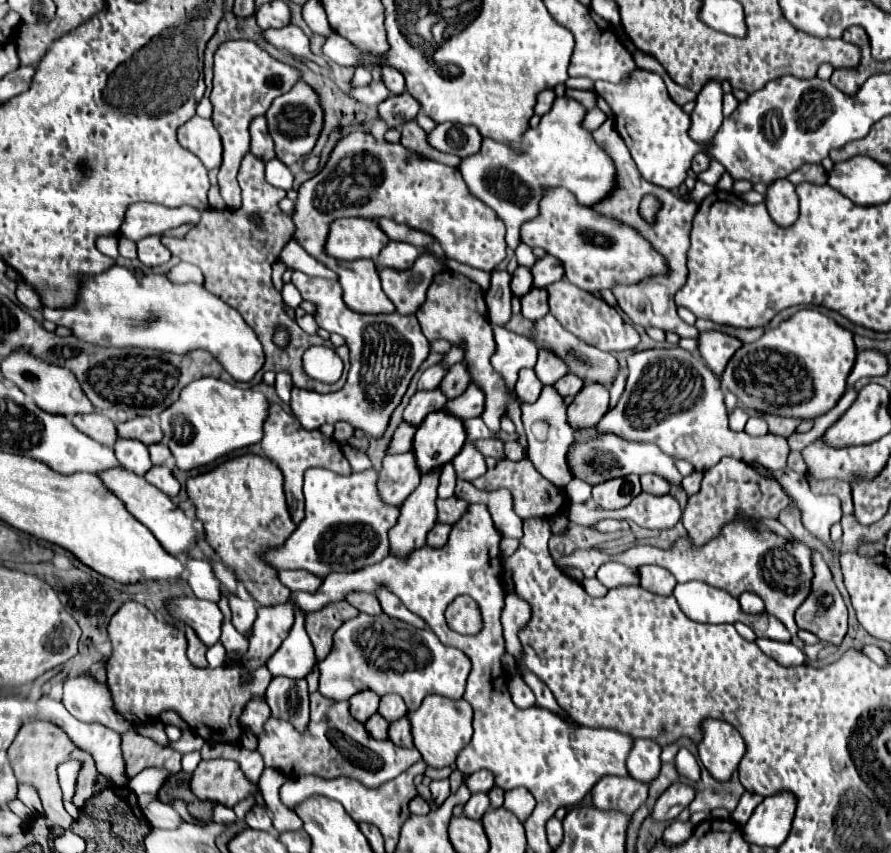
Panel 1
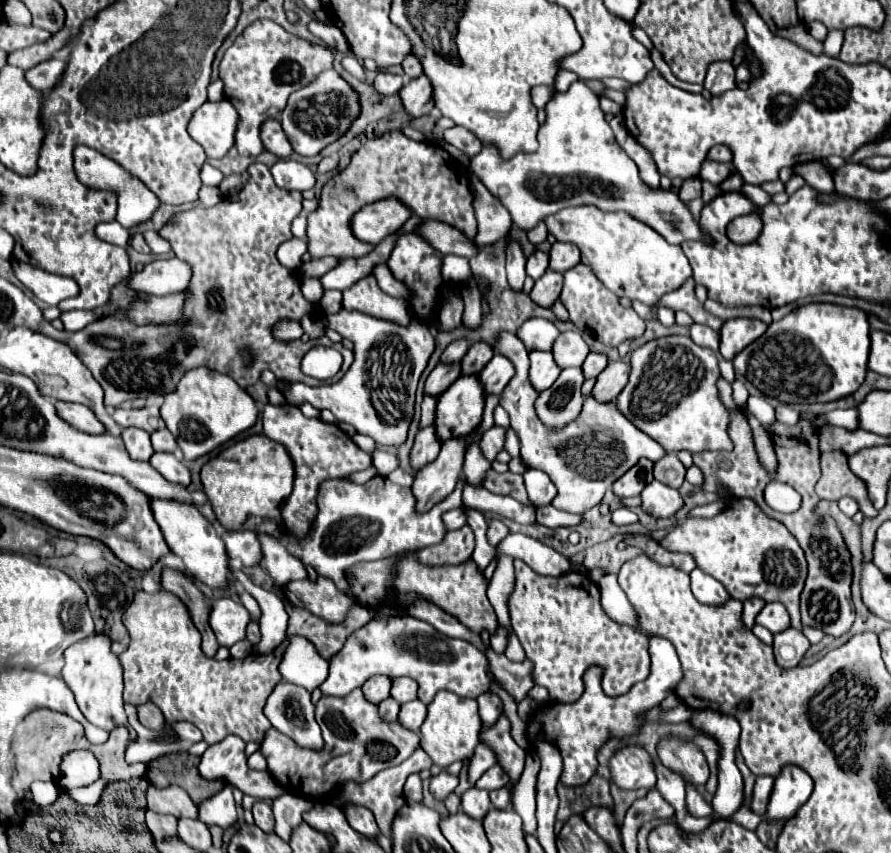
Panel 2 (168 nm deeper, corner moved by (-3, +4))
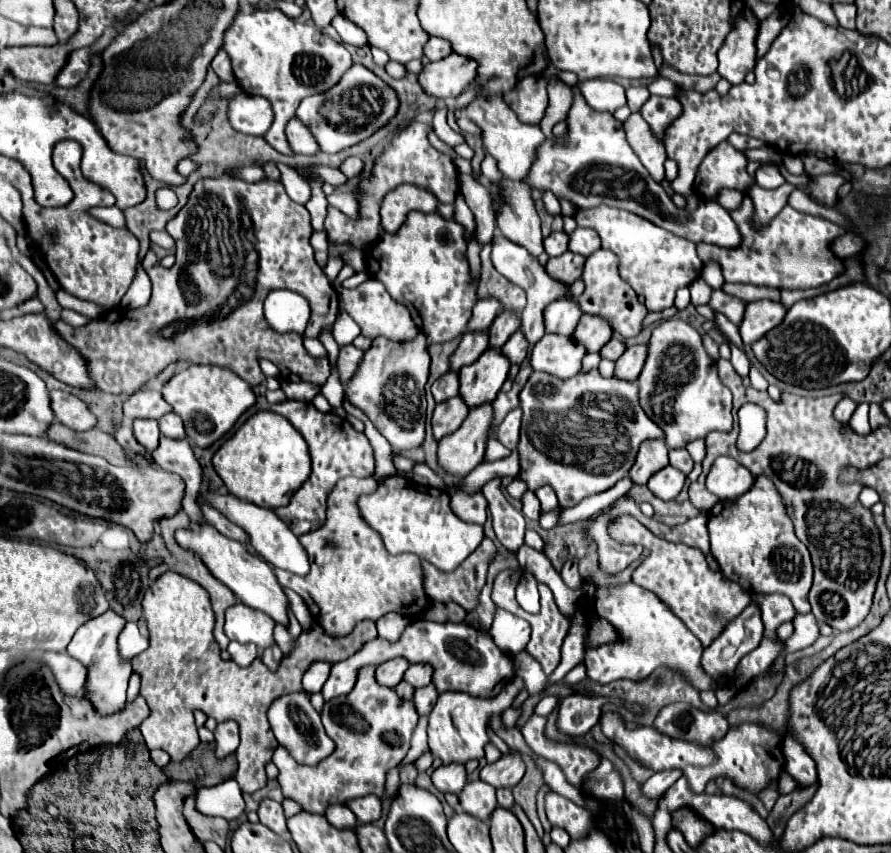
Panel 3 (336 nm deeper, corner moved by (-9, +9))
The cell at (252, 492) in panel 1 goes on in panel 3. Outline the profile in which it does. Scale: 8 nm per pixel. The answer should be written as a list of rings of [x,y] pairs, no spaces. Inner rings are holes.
[[[257,412],[251,416],[213,456],[213,468],[225,482],[229,494],[249,500],[261,508],[275,510],[289,504],[293,492],[309,478],[311,460],[303,436],[279,414]]]

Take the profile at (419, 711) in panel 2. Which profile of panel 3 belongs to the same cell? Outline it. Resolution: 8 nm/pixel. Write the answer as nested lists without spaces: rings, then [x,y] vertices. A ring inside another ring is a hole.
[[[433,684],[425,688],[417,688],[413,694],[413,704],[419,716],[427,716],[433,710],[435,702],[437,702],[437,690],[433,688]]]

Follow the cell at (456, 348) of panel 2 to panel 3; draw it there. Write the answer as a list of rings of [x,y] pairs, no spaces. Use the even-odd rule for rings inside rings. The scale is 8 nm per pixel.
[[[493,298],[479,300],[473,306],[473,314],[467,324],[467,332],[485,332],[485,328],[489,328],[489,324],[493,324],[499,310],[501,310],[501,304],[497,300],[493,300]]]

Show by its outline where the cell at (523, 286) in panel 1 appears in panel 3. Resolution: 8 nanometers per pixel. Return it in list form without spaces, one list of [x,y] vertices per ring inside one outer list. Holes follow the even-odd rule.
[[[565,232],[549,234],[549,236],[543,240],[543,246],[545,246],[545,252],[549,254],[549,258],[555,258],[555,256],[561,256],[563,252],[567,252],[565,244],[567,244],[567,234],[565,234]]]

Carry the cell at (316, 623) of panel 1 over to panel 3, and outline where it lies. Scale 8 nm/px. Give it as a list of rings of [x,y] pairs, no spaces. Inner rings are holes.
[[[165,572],[149,586],[149,590],[143,596],[141,606],[143,606],[143,616],[145,616],[145,622],[149,628],[149,648],[143,650],[139,656],[135,656],[131,660],[131,666],[133,666],[133,672],[141,676],[141,696],[147,698],[149,708],[151,708],[151,716],[139,728],[145,742],[147,742],[147,748],[161,748],[171,756],[173,762],[177,762],[177,760],[185,758],[199,744],[195,716],[193,716],[195,710],[201,710],[215,720],[235,720],[239,724],[241,744],[239,744],[239,758],[237,758],[239,768],[233,778],[239,782],[241,790],[249,792],[249,794],[257,792],[265,786],[265,782],[267,782],[265,764],[271,762],[273,750],[277,748],[277,738],[273,736],[271,726],[267,722],[267,710],[269,710],[271,702],[277,696],[301,690],[301,676],[313,660],[323,660],[323,662],[345,660],[345,658],[353,656],[365,642],[369,642],[377,636],[373,620],[363,620],[353,628],[351,634],[337,636],[337,638],[325,634],[325,630],[319,624],[313,624],[313,628],[309,632],[301,632],[301,636],[295,638],[293,650],[287,656],[283,656],[283,660],[279,662],[279,668],[275,672],[269,670],[261,662],[261,658],[255,658],[247,668],[241,668],[233,660],[223,660],[219,656],[219,646],[213,638],[215,616],[211,610],[209,594],[197,582],[193,582],[181,574],[175,574],[175,572]]]

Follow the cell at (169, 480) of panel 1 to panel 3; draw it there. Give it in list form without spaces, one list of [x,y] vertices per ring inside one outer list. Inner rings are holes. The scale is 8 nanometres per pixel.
[[[163,436],[159,446],[151,452],[151,456],[153,456],[153,460],[157,460],[157,464],[161,464],[163,470],[169,470],[183,478],[183,482],[187,486],[185,498],[183,498],[183,510],[191,518],[191,524],[197,524],[201,520],[201,510],[195,502],[195,496],[201,488],[203,468],[197,462],[197,458],[193,456],[189,442],[187,440],[169,440]]]

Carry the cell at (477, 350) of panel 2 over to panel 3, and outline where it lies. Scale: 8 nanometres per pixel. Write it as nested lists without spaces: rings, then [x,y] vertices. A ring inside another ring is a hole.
[[[499,312],[489,328],[489,348],[501,350],[505,340],[509,340],[509,336],[517,330],[517,322],[519,320],[513,316],[513,312]]]

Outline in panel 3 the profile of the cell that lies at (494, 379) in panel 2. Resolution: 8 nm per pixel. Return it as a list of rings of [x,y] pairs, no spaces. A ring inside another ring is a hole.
[[[519,330],[505,342],[505,346],[501,348],[501,354],[503,354],[511,364],[521,364],[521,362],[523,362],[525,354],[527,354],[527,344],[525,344],[525,338],[521,336]]]

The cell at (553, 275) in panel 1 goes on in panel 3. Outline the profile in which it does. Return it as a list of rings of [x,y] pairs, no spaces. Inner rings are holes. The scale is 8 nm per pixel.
[[[577,228],[573,234],[569,234],[569,252],[591,256],[595,250],[601,248],[601,240],[597,240],[595,232],[589,232],[587,228]]]

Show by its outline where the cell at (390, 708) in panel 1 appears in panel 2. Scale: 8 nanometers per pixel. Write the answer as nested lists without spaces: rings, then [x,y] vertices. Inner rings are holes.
[[[399,677],[393,679],[393,687],[391,687],[391,697],[395,697],[401,705],[407,701],[413,701],[417,697],[417,681],[411,677]]]

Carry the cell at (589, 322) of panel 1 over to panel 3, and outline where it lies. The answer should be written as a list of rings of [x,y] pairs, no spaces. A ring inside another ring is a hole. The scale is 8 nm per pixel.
[[[605,250],[593,252],[583,266],[581,280],[585,284],[585,290],[577,302],[585,314],[595,314],[605,318],[611,324],[613,332],[621,334],[623,338],[633,338],[641,332],[641,320],[645,318],[647,308],[637,300],[633,288],[629,288],[629,284],[625,284],[617,276],[617,256],[613,256],[613,252],[605,252]]]

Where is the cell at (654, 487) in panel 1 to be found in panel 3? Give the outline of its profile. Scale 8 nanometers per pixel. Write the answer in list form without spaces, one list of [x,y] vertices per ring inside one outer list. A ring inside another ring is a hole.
[[[683,448],[683,450],[669,450],[669,464],[677,470],[681,470],[685,476],[691,472],[693,468],[693,460],[689,456],[689,452]]]

